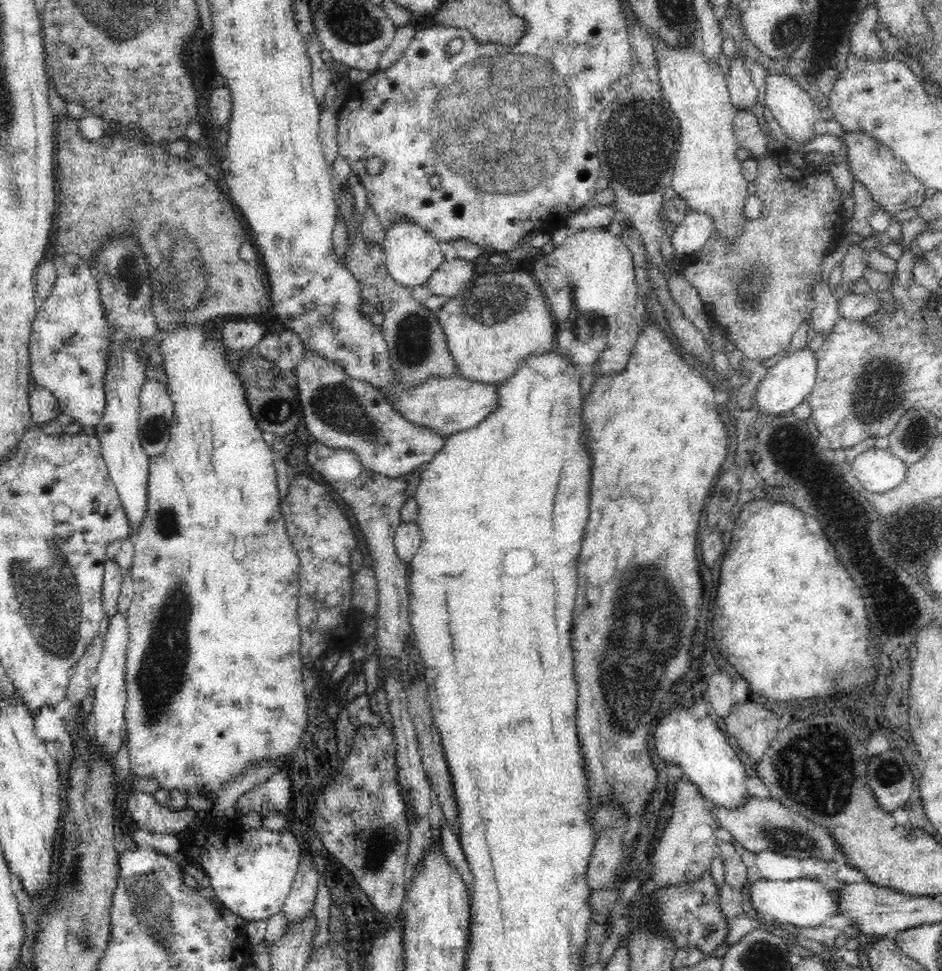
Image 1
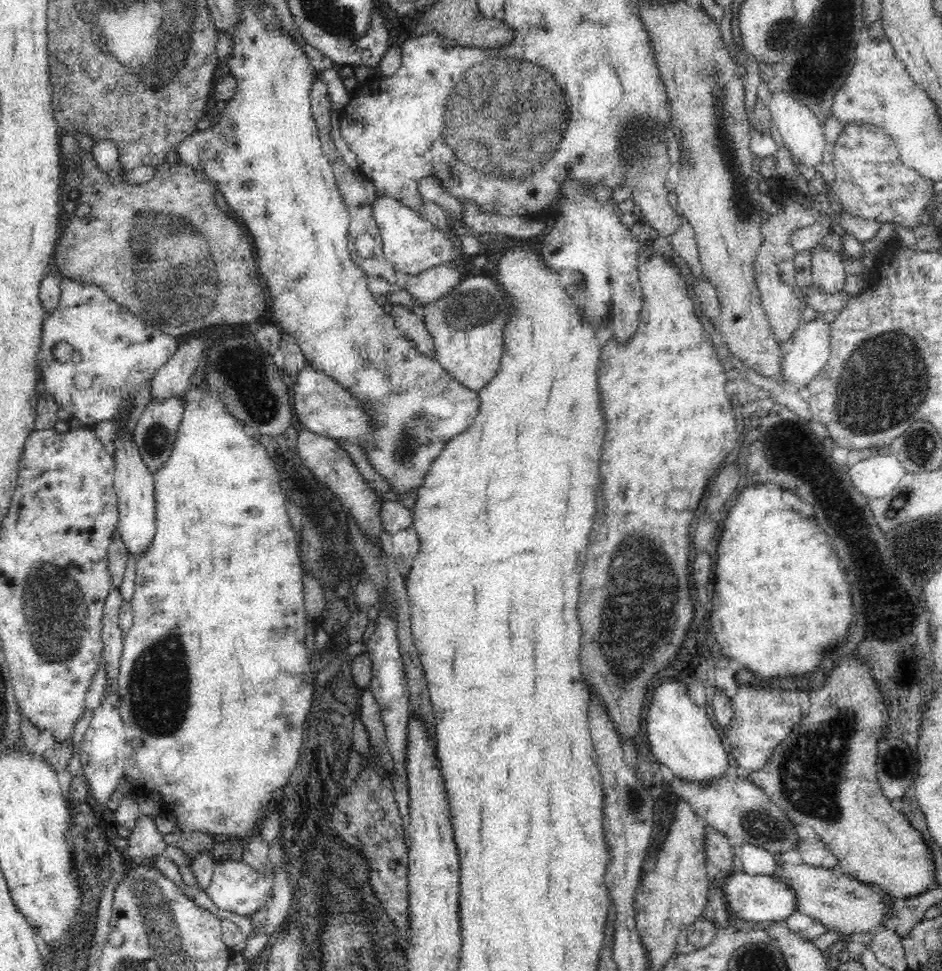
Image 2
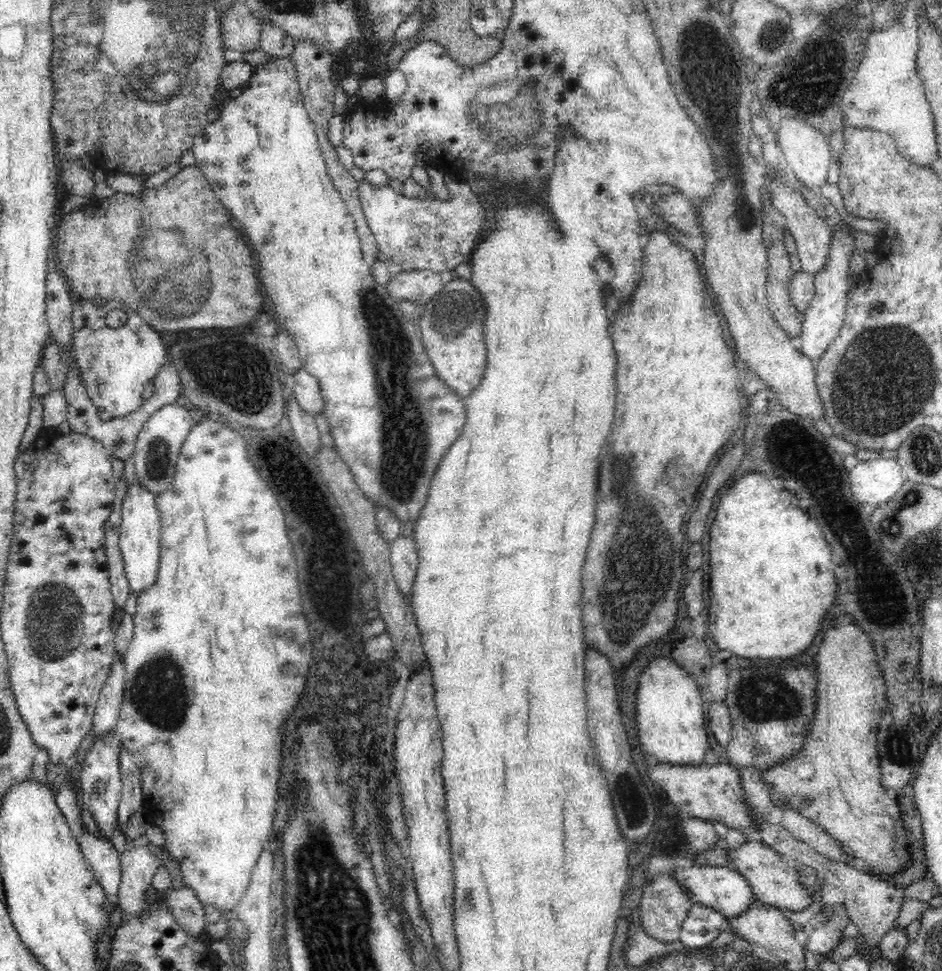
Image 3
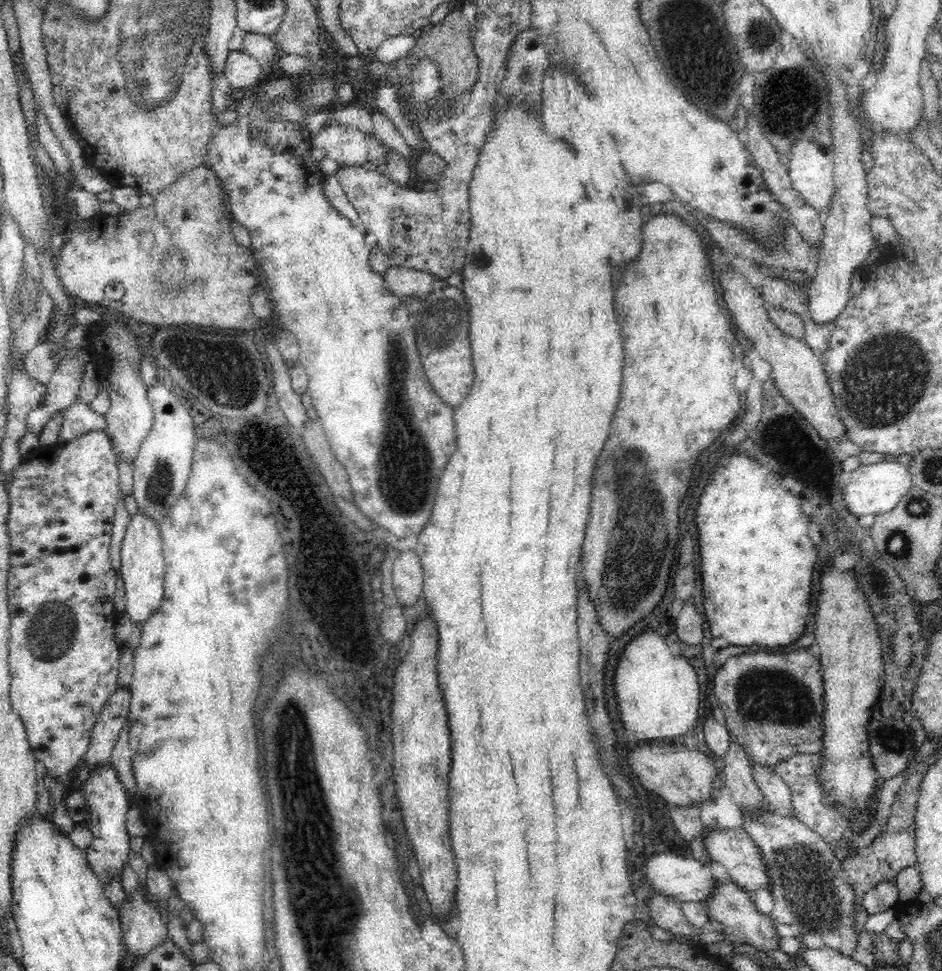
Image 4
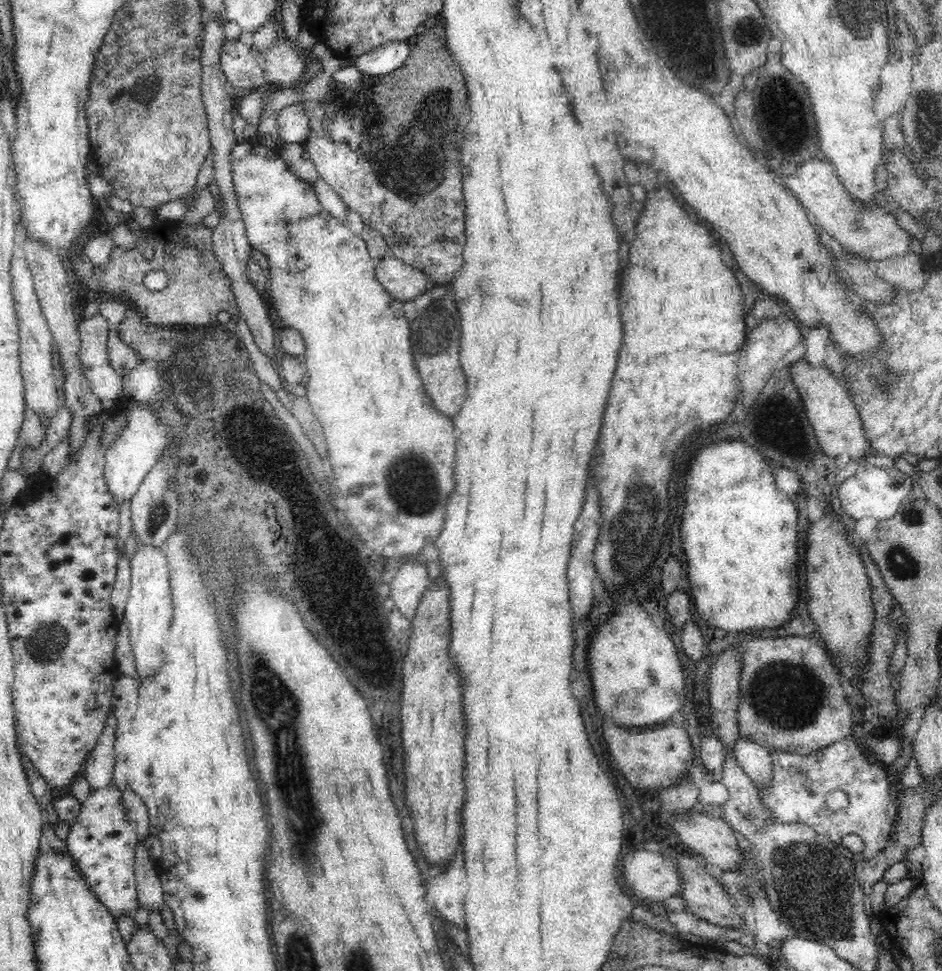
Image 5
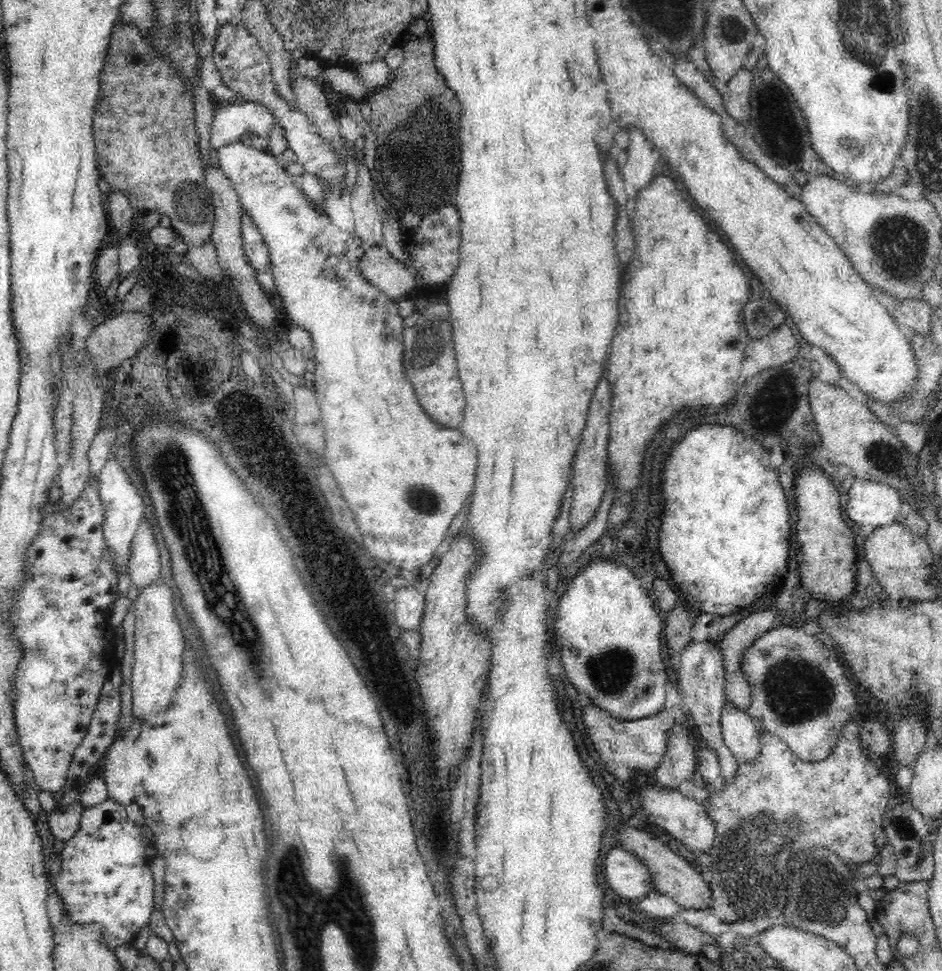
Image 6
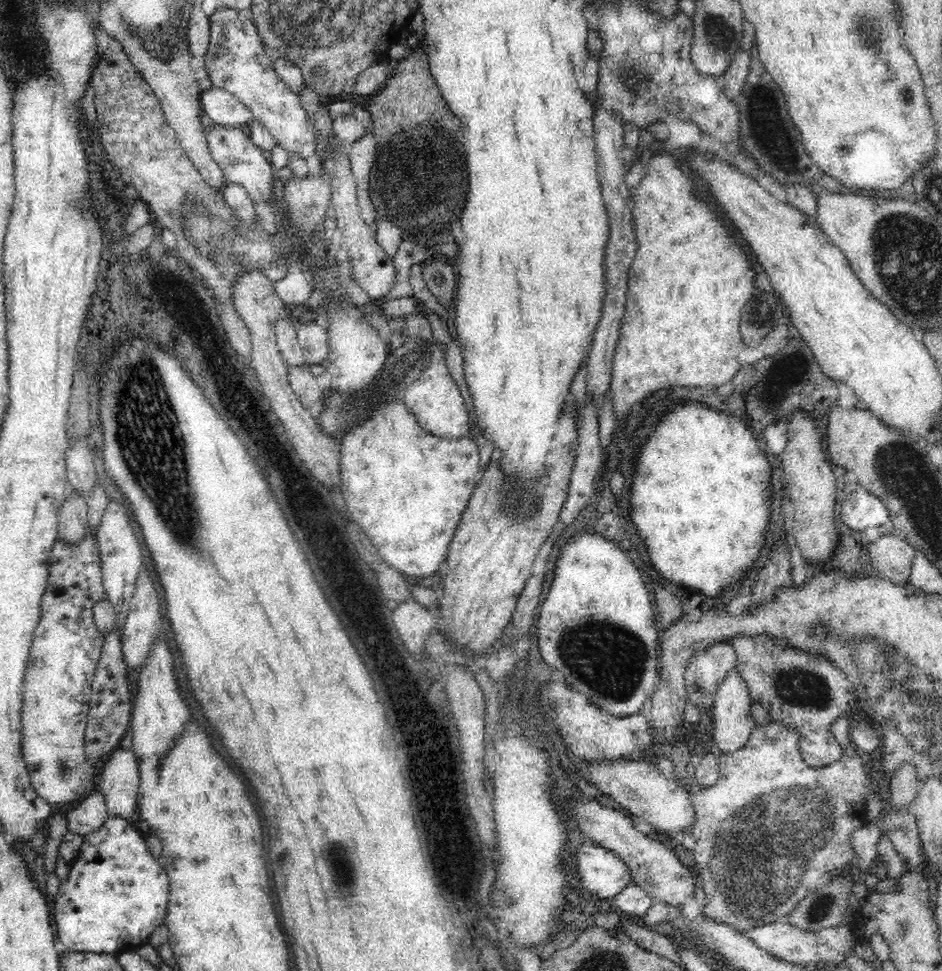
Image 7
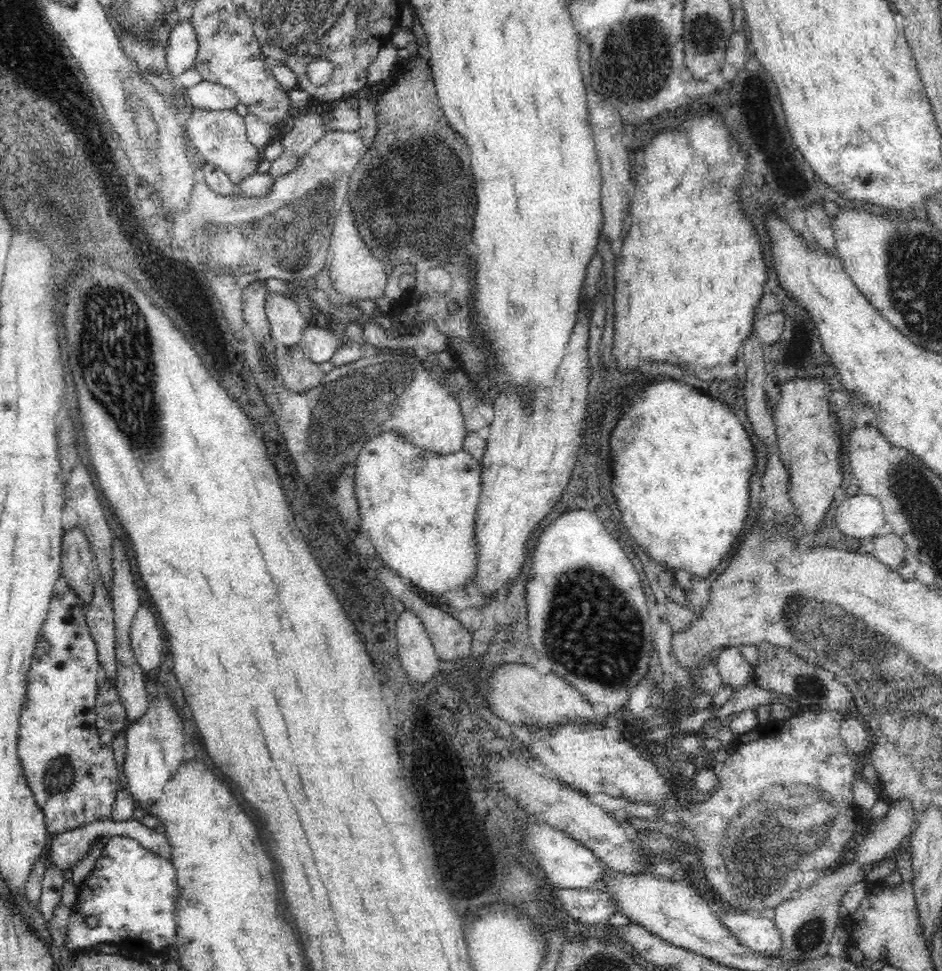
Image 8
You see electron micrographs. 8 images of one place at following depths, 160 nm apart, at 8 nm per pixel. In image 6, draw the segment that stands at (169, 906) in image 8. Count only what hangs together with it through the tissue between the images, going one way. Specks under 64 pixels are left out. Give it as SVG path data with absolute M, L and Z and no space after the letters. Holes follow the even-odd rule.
M109 797L100 804L90 805L82 812L82 822L75 835L65 842L66 848L61 852L61 869L54 879L56 892L62 893L72 921L98 921L102 925L105 940L113 948L133 943L142 927L149 925L154 912L154 878L149 865L151 859L144 837L140 834L140 827L130 822L127 808L119 801Z

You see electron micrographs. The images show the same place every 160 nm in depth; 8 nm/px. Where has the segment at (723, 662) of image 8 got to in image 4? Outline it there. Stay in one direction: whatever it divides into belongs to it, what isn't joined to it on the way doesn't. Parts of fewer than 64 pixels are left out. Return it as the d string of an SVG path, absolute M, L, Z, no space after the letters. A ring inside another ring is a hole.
M751 763L754 782L764 795L765 802L772 805L778 813L785 816L793 816L791 807L791 792L788 785L779 777L773 767L756 766Z

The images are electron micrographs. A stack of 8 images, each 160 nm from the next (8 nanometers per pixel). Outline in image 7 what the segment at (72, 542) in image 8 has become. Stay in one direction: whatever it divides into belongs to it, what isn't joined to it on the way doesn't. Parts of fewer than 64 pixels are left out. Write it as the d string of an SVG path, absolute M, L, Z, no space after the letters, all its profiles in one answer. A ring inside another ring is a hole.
M74 491L58 510L58 536L68 542L80 541L86 532L87 520L87 500Z

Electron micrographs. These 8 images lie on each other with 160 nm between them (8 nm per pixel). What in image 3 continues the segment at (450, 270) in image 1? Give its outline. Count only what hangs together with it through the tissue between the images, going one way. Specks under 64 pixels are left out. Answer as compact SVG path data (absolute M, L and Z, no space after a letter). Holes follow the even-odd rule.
M401 271L393 274L385 286L394 300L410 300L419 305L430 302L444 287L441 273L424 271Z

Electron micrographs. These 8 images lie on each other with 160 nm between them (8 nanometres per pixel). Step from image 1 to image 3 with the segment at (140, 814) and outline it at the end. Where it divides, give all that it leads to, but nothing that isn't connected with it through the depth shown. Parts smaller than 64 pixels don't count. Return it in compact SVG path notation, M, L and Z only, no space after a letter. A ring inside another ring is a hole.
M147 840L120 855L121 880L117 892L117 906L134 915L143 911L145 893L152 890L151 882L156 869L162 865L164 848L156 847Z

